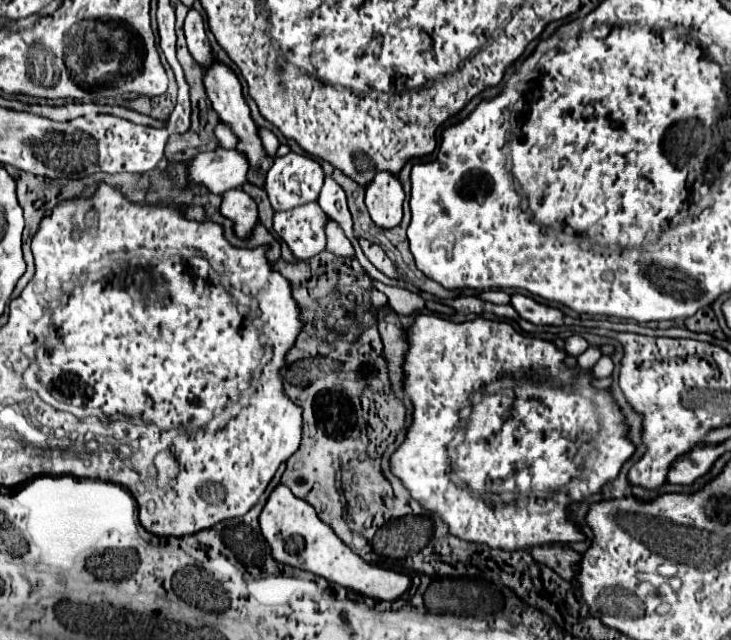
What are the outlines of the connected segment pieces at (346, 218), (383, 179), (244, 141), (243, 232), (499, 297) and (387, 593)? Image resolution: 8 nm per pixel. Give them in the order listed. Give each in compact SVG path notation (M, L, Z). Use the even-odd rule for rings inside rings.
M325 178L325 184L321 188L321 194L319 194L319 200L317 202L325 210L325 214L341 226L341 230L349 238L351 246L355 248L355 258L359 260L359 264L363 268L367 268L371 262L367 260L367 256L361 252L361 248L357 244L357 238L355 238L355 232L353 232L353 222L351 222L351 214L349 214L349 208L347 208L347 198L345 198L343 188L333 178Z
M379 172L367 186L365 204L369 208L371 220L379 228L399 226L403 218L403 200L405 192L401 188L401 182L389 172Z
M213 62L213 66L209 66L209 70L205 70L205 88L207 88L207 96L213 104L213 110L221 116L223 124L227 124L231 128L231 132L235 134L237 138L237 152L243 152L247 158L249 158L249 182L259 186L259 188L265 188L265 174L269 170L269 166L273 166L273 158L265 154L265 148L261 144L261 138L259 138L259 132L257 132L257 126L251 118L251 112L249 112L249 106L243 98L243 92L241 92L241 84L237 80L237 76L223 64L219 62Z
M235 188L223 194L221 214L233 222L233 232L239 240L247 240L253 234L257 218L257 204L249 194Z
M502 290L483 292L478 294L477 297L498 305L510 303L510 295Z
M279 484L267 498L267 504L259 516L259 524L263 538L271 546L273 558L281 564L289 564L293 568L313 572L325 578L327 582L339 584L343 588L351 588L361 596L383 600L383 602L397 600L409 586L409 578L405 574L373 566L363 558L359 558L347 544L343 544L343 540L325 522L317 518L313 506L293 496L293 492L283 484Z

